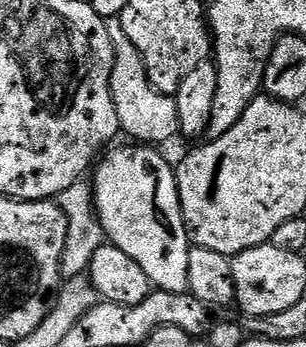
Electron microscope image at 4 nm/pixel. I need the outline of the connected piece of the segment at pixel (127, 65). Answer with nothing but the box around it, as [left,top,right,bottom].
[108,19,180,147]

